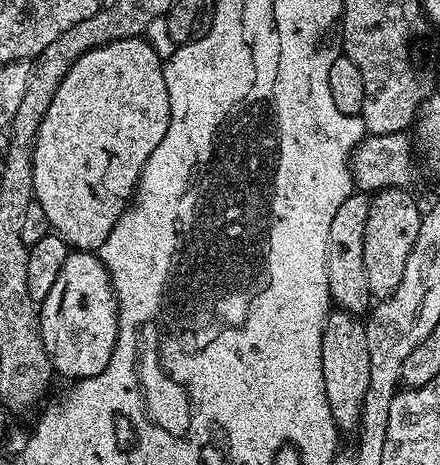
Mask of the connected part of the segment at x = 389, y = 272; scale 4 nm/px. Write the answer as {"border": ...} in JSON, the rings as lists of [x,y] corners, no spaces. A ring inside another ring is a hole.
{"border":[[[391,186],[388,190],[377,190],[370,198],[370,216],[366,216],[364,239],[362,240],[362,261],[366,264],[366,280],[370,280],[373,299],[388,298],[402,284],[402,272],[406,272],[406,260],[418,240],[418,228],[422,217],[422,206],[416,203],[413,191]]]}

